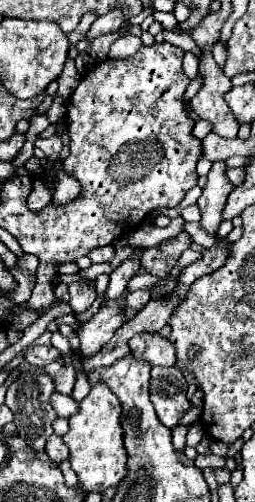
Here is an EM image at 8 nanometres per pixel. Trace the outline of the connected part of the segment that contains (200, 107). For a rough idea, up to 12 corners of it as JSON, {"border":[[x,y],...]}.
{"border":[[211,53],[199,61],[203,87],[191,99],[193,111],[211,121],[213,133],[235,139],[235,121],[223,95],[229,77]]}

